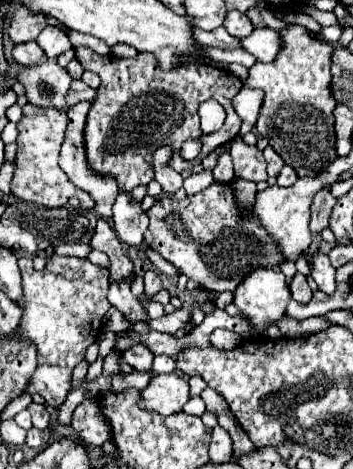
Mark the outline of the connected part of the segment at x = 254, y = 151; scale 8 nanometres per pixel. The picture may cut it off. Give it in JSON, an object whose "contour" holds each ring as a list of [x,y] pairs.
{"contour":[[[236,136],[232,140],[230,154],[232,154],[232,162],[234,162],[234,170],[238,178],[252,180],[252,182],[260,182],[268,178],[264,154],[256,146],[244,144],[242,136]]]}

